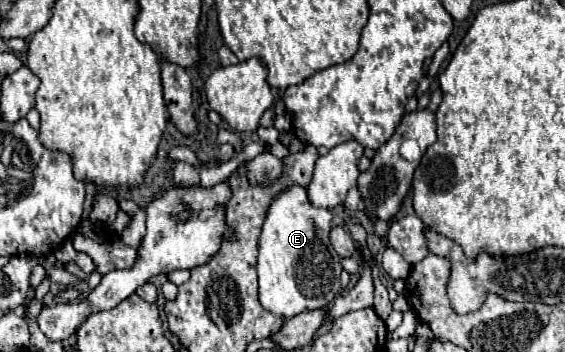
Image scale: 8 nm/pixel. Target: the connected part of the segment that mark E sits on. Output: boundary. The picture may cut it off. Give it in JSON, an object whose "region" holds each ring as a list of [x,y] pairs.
{"region":[[[292,185],[272,199],[258,239],[260,303],[266,311],[290,319],[302,311],[330,305],[340,293],[342,265],[328,239],[330,229],[330,209],[312,207],[304,187]]]}

